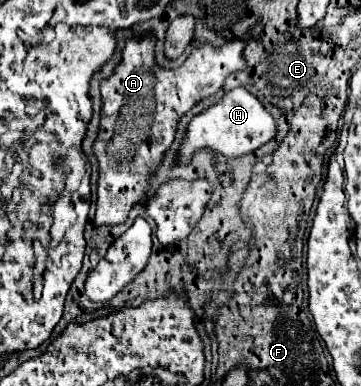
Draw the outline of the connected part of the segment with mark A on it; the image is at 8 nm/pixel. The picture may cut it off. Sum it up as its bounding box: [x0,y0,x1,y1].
[93,32,245,246]

